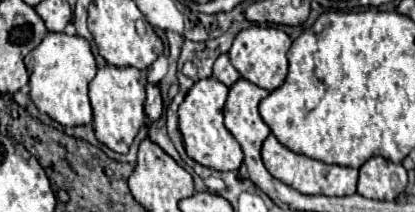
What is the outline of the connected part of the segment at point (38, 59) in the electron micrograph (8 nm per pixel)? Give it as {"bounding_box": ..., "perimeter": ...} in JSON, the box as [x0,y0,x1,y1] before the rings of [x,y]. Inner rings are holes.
{"bounding_box":[24,31,98,127],"perimeter":[[[48,31],[42,43],[24,57],[24,63],[30,75],[30,97],[42,113],[66,127],[92,123],[88,83],[94,79],[98,67],[92,47],[84,37]]]}

